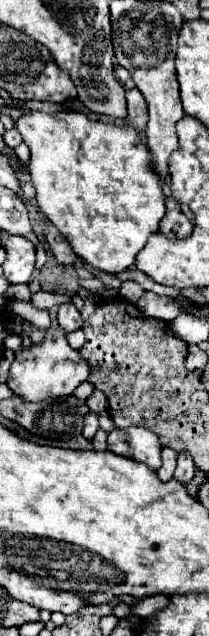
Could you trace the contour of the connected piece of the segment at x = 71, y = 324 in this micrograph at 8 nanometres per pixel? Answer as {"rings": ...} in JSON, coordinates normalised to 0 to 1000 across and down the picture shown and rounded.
{"rings":[[[297,476],[287,486],[278,486],[278,508],[306,520],[364,520],[392,514],[392,498],[383,498],[383,489],[354,483],[354,476]]]}

